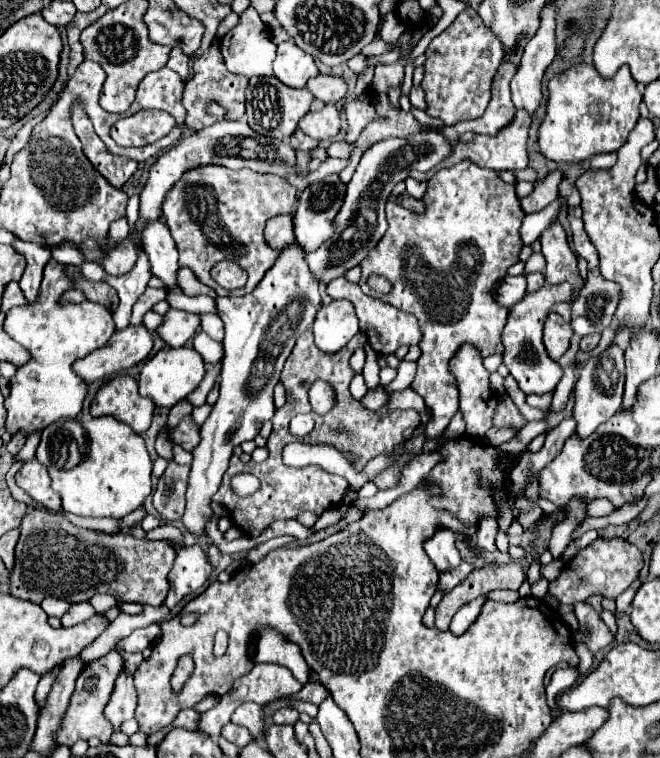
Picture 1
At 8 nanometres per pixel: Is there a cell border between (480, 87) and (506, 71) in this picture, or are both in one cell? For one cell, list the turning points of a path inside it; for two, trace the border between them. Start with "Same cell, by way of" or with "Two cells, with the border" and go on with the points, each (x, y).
Two cells, with the border (446, 127), (462, 123), (463, 121), (475, 120), (484, 115), (491, 100), (494, 76), (498, 73), (499, 65), (504, 59)

